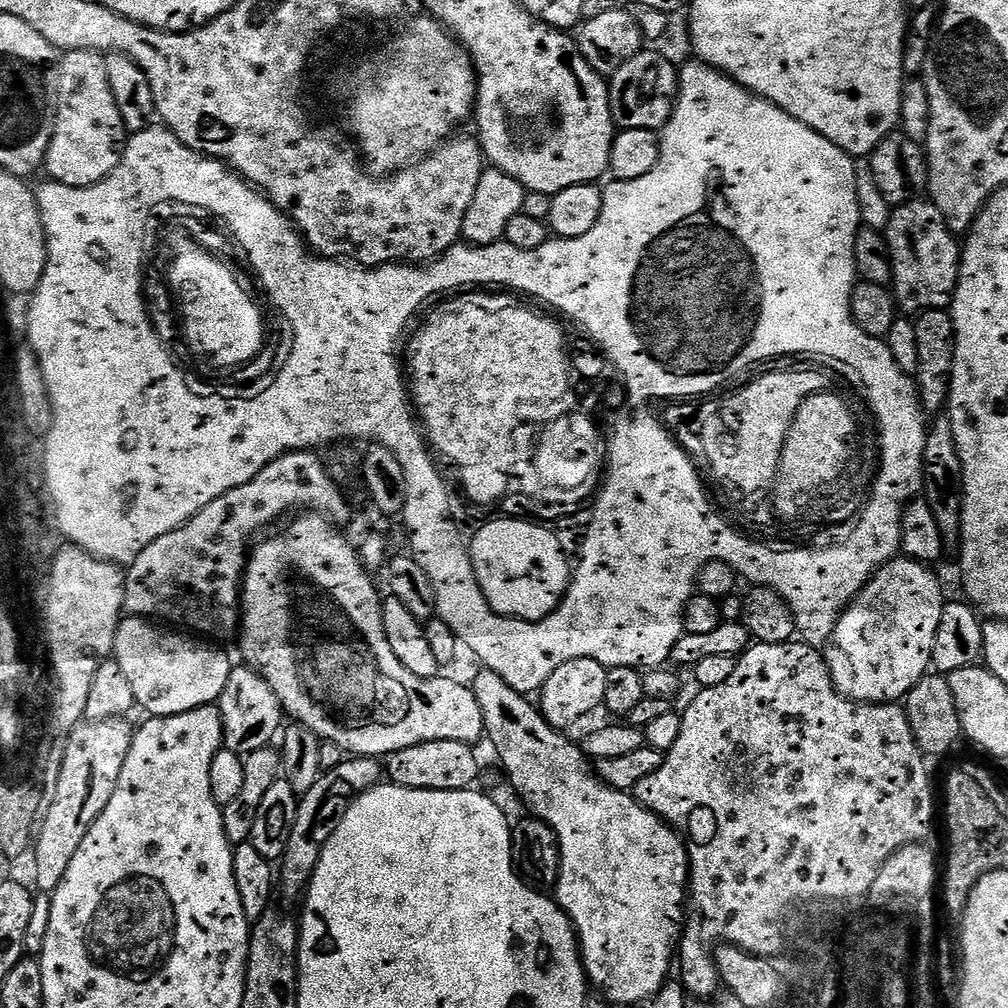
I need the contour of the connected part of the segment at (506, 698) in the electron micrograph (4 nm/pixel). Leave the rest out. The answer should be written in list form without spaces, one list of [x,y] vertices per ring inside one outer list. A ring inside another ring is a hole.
[[[480,670],[473,680],[470,680],[470,687],[478,698],[478,706],[482,706],[482,718],[484,719],[484,730],[486,740],[496,747],[496,752],[500,755],[500,764],[504,767],[504,772],[508,775],[508,780],[512,783],[512,788],[518,795],[524,799],[523,807],[535,819],[541,820],[544,824],[554,830],[556,841],[560,847],[560,877],[556,879],[554,889],[554,899],[560,905],[560,909],[568,915],[572,922],[573,928],[576,930],[576,938],[580,945],[580,955],[584,961],[584,970],[587,979],[593,985],[596,984],[604,991],[603,999],[609,1005],[613,1004],[640,1004],[643,1000],[651,1001],[653,997],[660,991],[662,985],[669,979],[668,967],[673,967],[674,953],[678,948],[678,941],[682,935],[681,920],[686,913],[686,889],[689,883],[689,867],[688,867],[688,845],[682,839],[681,833],[673,828],[671,824],[667,824],[662,817],[655,816],[649,808],[645,808],[635,795],[629,794],[627,791],[620,791],[610,787],[601,779],[597,778],[591,771],[584,769],[586,757],[579,743],[571,744],[567,740],[565,733],[559,728],[552,727],[547,720],[540,714],[539,707],[535,703],[532,704],[527,695],[518,693],[512,689],[498,674],[487,670]]]

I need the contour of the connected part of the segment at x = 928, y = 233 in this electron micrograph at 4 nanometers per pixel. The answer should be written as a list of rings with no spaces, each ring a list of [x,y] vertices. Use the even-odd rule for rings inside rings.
[[[913,198],[907,204],[901,204],[891,209],[892,217],[886,227],[888,249],[892,255],[892,284],[896,303],[913,314],[928,311],[929,308],[947,309],[956,293],[956,283],[960,277],[961,245],[957,237],[946,226],[938,206],[928,198]]]

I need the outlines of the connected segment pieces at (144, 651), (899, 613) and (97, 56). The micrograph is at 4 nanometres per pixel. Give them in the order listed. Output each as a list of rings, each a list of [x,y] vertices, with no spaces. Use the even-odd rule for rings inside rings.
[[[125,615],[116,628],[116,641],[112,647],[114,659],[122,674],[126,674],[126,682],[130,682],[130,690],[134,690],[136,704],[144,707],[148,711],[147,715],[152,718],[186,714],[207,704],[215,705],[220,697],[229,691],[231,684],[228,683],[232,680],[231,658],[222,649],[211,648],[208,645],[211,643],[195,635],[183,636],[180,632],[167,632],[164,628],[167,627],[151,619],[130,615]]]
[[[893,558],[880,565],[855,600],[844,609],[832,638],[822,655],[828,663],[828,672],[841,696],[850,700],[862,700],[865,704],[900,702],[913,686],[929,675],[932,668],[934,634],[938,634],[938,622],[942,622],[942,610],[946,603],[944,588],[926,564],[907,558]]]
[[[64,52],[62,58],[60,85],[56,88],[56,125],[48,140],[46,172],[57,184],[92,187],[117,166],[129,133],[110,90],[104,56],[99,52]]]

